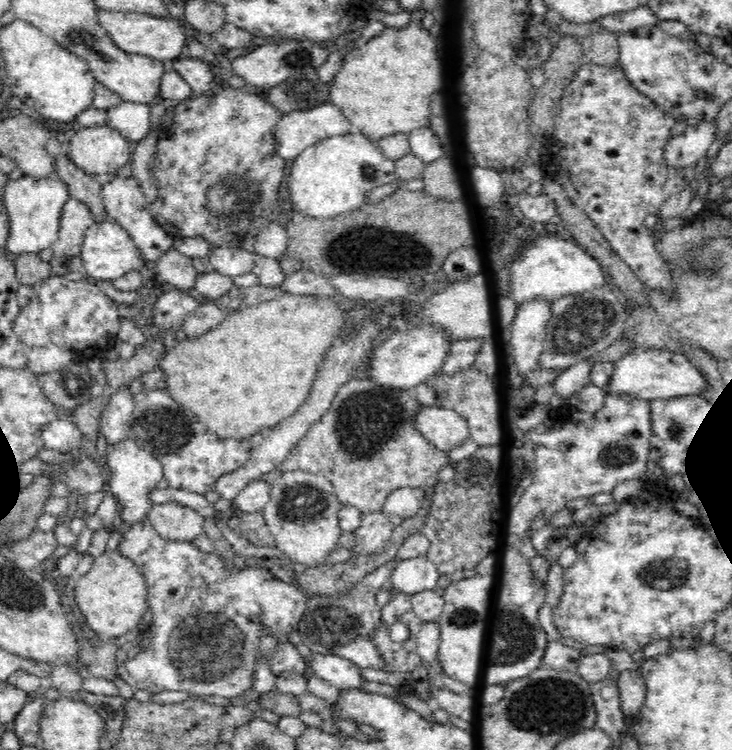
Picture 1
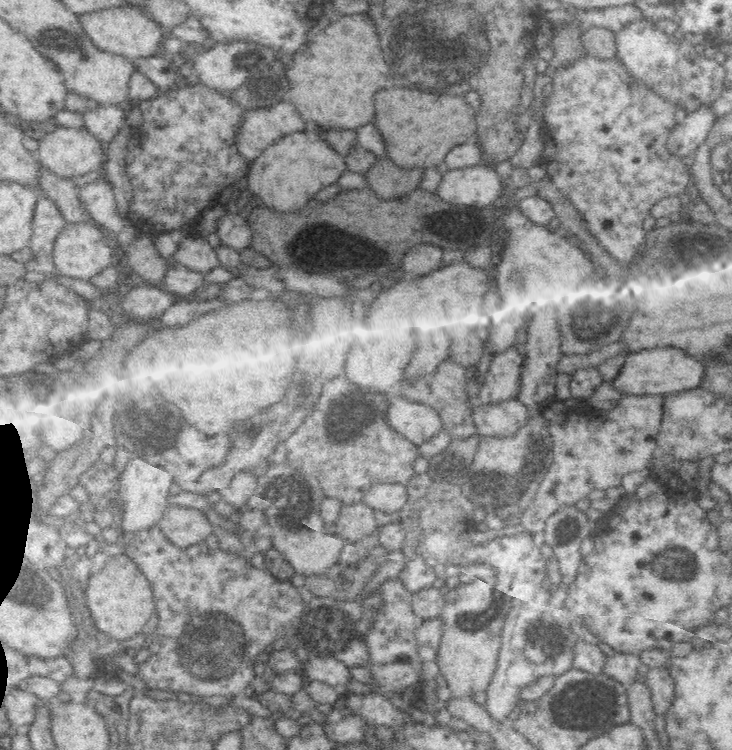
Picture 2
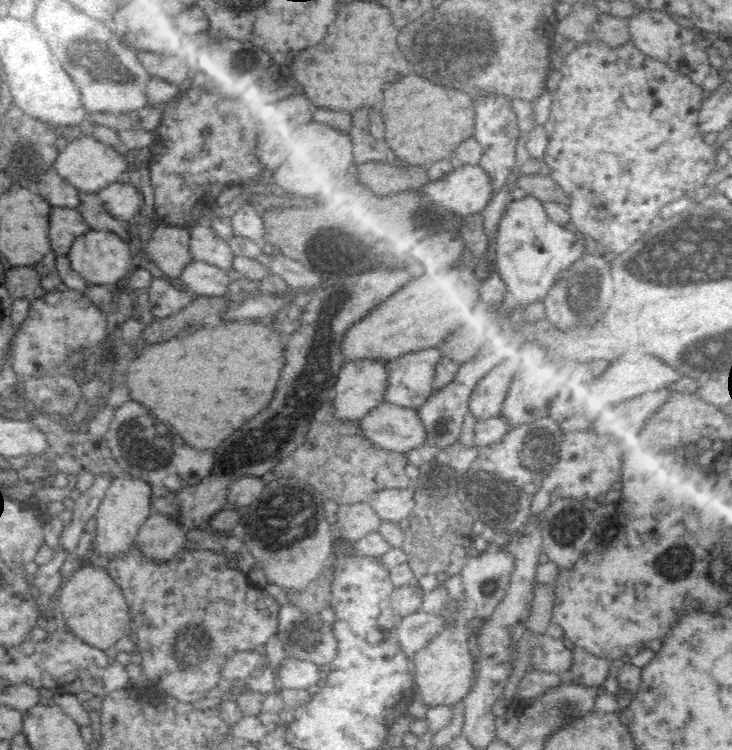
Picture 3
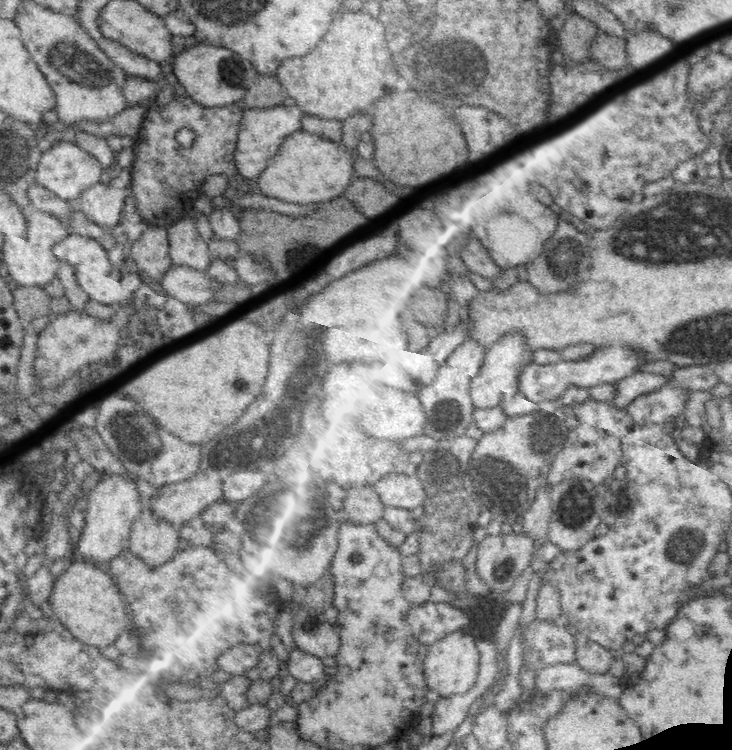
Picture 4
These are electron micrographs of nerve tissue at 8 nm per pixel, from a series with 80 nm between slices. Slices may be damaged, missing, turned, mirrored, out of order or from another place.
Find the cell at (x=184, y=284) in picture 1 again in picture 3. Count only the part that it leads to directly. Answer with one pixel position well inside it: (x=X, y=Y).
(x=170, y=249)

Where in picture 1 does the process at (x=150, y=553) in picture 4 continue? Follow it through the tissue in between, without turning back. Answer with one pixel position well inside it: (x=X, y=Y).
(x=175, y=522)

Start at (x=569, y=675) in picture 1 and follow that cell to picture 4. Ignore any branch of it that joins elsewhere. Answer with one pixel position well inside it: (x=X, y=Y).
(x=526, y=724)

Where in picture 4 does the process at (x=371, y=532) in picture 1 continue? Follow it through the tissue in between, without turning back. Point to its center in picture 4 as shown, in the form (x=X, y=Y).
(x=365, y=507)

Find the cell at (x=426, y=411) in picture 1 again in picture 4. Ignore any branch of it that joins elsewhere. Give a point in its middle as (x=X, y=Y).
(x=389, y=413)

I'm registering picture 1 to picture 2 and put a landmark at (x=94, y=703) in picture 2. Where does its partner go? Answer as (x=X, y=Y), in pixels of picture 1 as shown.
(x=79, y=702)

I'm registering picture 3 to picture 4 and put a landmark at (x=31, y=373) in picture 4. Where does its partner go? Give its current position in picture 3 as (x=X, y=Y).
(x=17, y=350)

